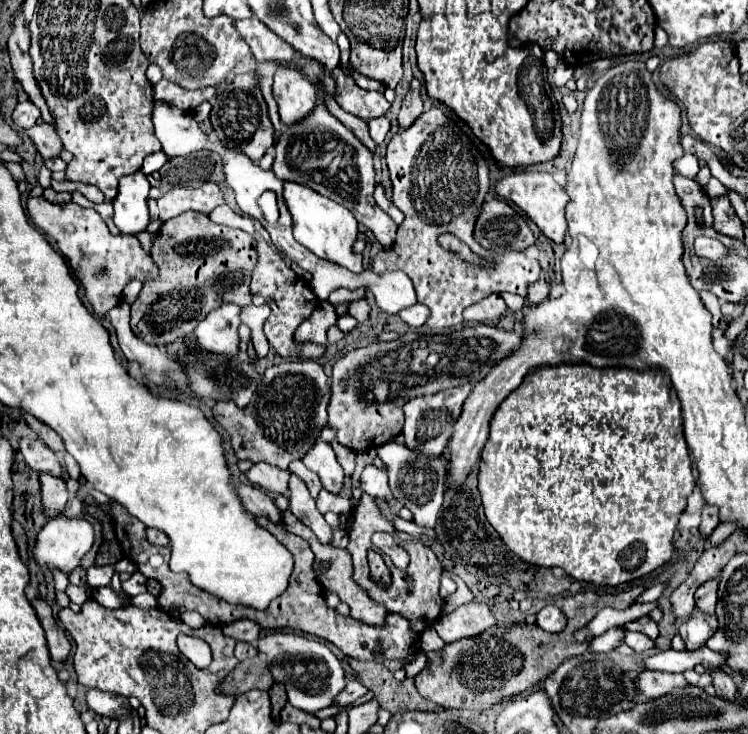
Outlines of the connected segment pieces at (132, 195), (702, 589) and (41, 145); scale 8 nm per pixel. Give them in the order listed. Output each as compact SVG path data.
M140 170L120 178L118 194L114 198L114 224L120 232L136 234L148 226L148 190L150 184Z
M712 578L712 580L698 586L698 590L696 590L696 606L698 606L698 610L702 610L706 614L714 614L714 606L718 602L718 596L716 596L718 582L720 582L718 578Z
M36 124L36 126L28 128L26 134L34 142L34 146L42 158L54 158L60 154L62 144L50 124Z

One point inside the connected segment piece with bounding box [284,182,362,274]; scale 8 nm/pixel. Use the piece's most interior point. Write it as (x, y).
(328, 229)

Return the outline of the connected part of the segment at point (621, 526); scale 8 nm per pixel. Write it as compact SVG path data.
M558 364L536 370L498 406L490 422L490 436L480 456L478 492L484 514L490 526L498 532L502 542L524 562L542 568L562 568L568 576L598 586L618 586L650 574L664 566L674 556L674 532L678 518L686 508L686 498L694 490L694 476L690 468L690 454L684 442L680 400L670 382L660 372L634 372L626 368L594 368L588 364Z

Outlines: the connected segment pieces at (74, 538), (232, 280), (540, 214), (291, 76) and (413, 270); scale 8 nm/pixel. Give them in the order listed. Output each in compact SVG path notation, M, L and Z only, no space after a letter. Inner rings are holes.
M52 518L38 532L34 544L34 560L38 566L56 568L70 574L80 566L84 554L92 548L94 530L90 522L78 518Z
M186 212L178 218L172 218L168 222L162 222L160 230L154 236L152 242L152 260L156 262L156 268L160 274L148 282L144 282L142 292L138 294L136 302L130 306L132 308L132 318L130 326L138 338L144 342L164 348L178 338L186 338L192 334L192 330L198 326L198 322L212 312L214 308L222 304L236 304L236 306L250 306L252 304L252 294L250 294L250 274L256 264L256 240L254 236L228 228L228 226L218 226L214 224L206 214L196 214L196 212Z
M514 170L506 178L496 184L496 194L502 200L516 204L526 216L542 230L542 234L552 240L554 244L564 244L566 236L566 222L564 222L564 206L568 202L566 190L554 182L548 172L532 172L532 170Z
M280 64L274 74L274 100L282 122L292 126L292 122L300 122L300 118L312 112L312 106L318 102L318 92L298 66Z
M430 108L410 128L400 130L386 148L386 164L392 180L392 202L406 218L398 226L394 246L372 258L372 270L376 274L402 270L410 276L418 302L430 308L428 328L452 328L462 324L464 308L484 300L492 292L524 296L526 286L540 278L538 260L530 260L524 252L512 250L504 256L488 254L488 250L472 238L472 226L490 188L488 166L472 132L460 124L450 110ZM438 232L458 236L474 254L488 260L488 264L472 264L452 250L444 250L438 242Z

